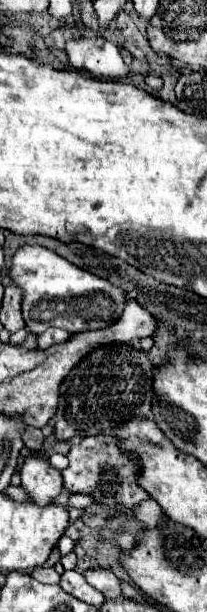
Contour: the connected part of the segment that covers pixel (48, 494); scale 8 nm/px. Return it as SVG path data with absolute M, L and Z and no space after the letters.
M26 458L20 470L22 488L28 494L28 502L38 506L52 504L62 492L62 476L44 458Z

